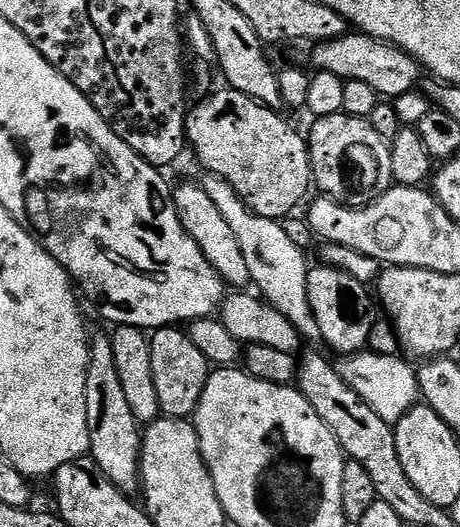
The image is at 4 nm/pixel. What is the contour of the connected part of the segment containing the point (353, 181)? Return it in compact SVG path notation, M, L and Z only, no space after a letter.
M346 113L317 118L311 123L312 134L308 138L308 151L312 153L312 176L315 185L320 186L321 195L333 198L335 202L340 202L344 206L359 208L369 206L371 202L376 202L382 195L391 190L394 183L392 181L392 147L371 125L367 118L355 118Z

